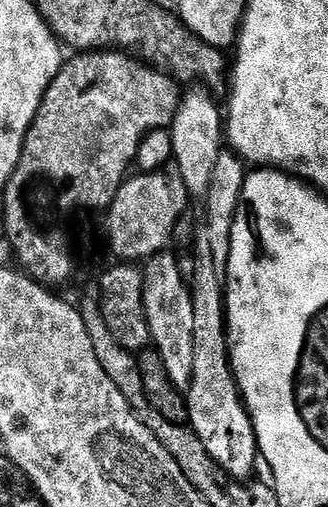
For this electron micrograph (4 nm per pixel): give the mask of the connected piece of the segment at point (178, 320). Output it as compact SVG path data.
M165 250L152 256L143 265L144 309L146 322L152 335L150 344L162 358L170 382L179 392L187 393L194 370L194 302L189 281L182 274L180 260Z

